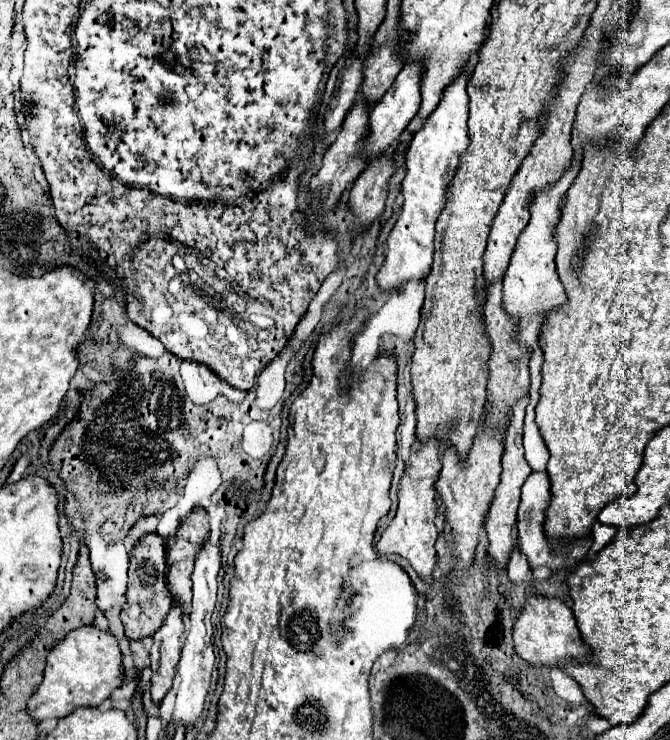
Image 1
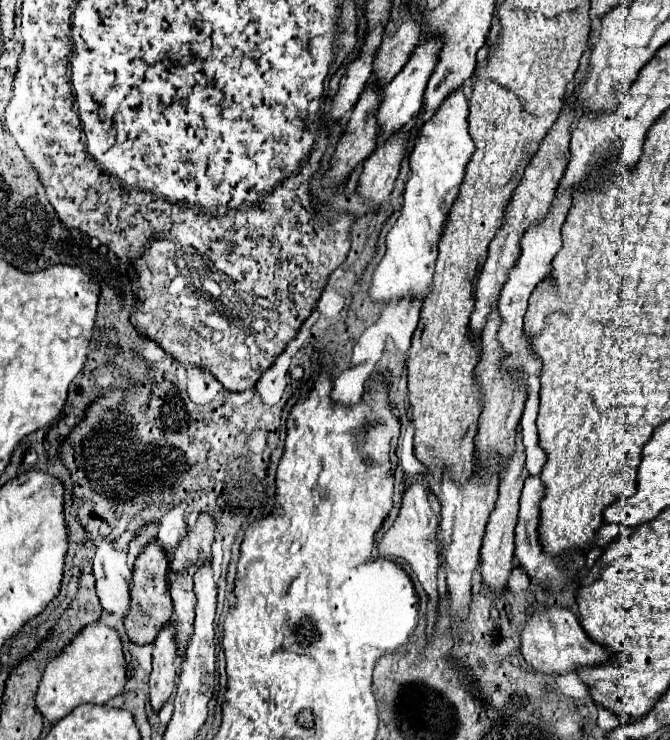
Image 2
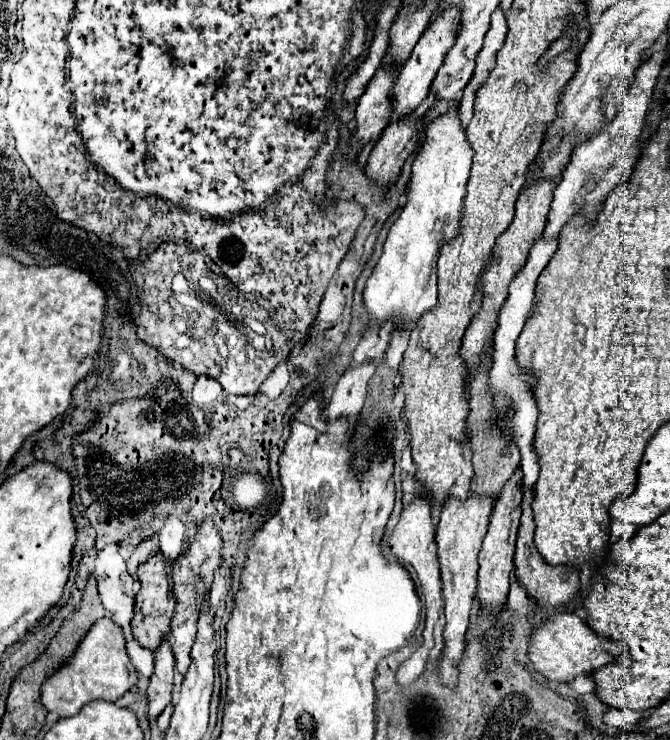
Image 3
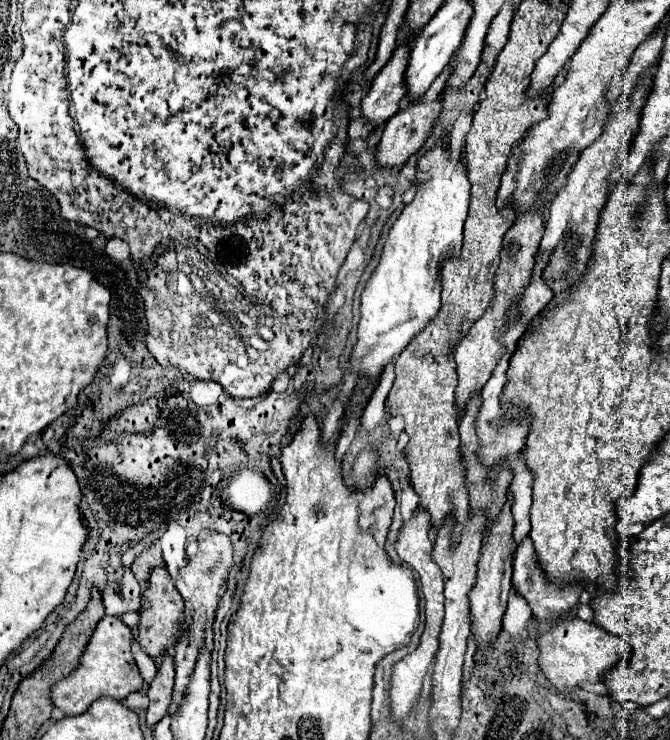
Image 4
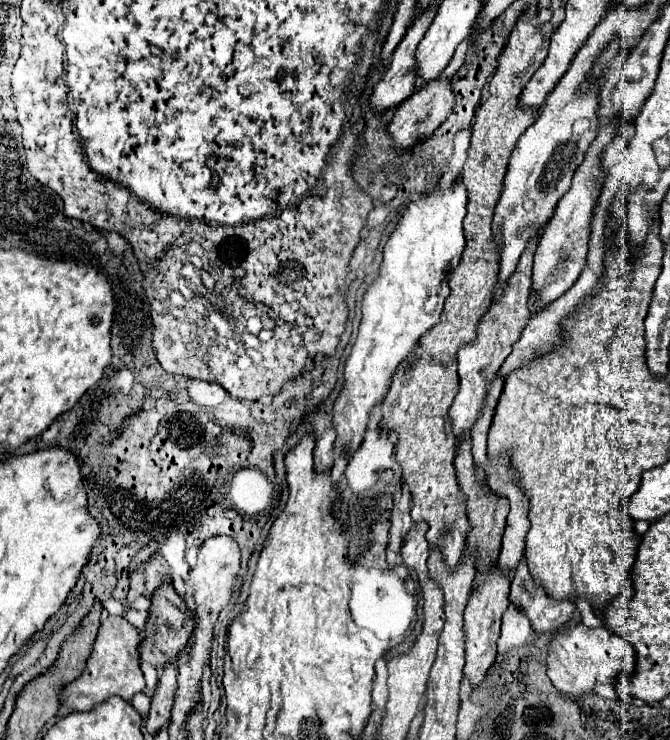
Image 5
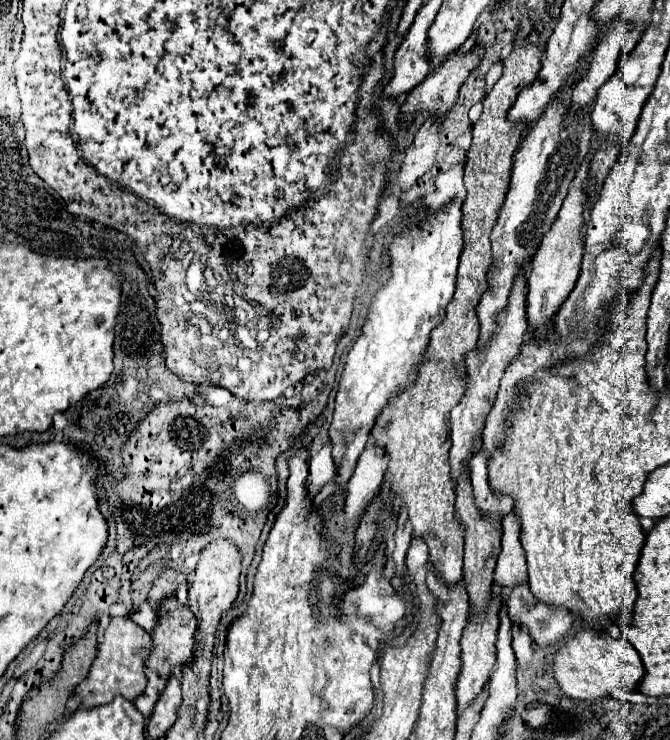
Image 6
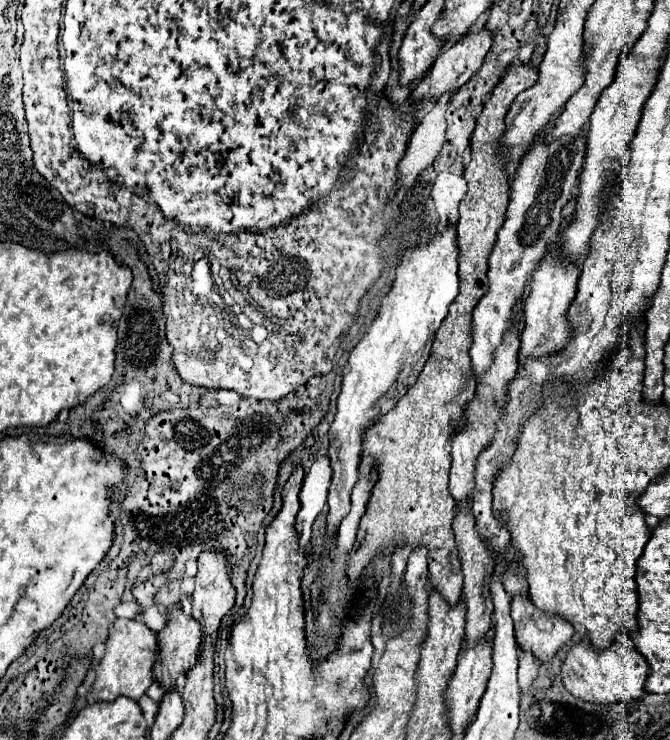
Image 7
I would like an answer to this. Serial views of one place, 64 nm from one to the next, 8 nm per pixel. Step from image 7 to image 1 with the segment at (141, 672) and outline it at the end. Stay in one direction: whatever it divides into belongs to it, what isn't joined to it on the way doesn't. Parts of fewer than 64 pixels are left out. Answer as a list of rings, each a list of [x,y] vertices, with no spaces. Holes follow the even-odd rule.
[[[84,626],[70,632],[46,658],[44,680],[28,700],[28,712],[36,722],[46,718],[64,718],[78,706],[100,706],[124,682],[122,654],[116,638],[96,626]]]

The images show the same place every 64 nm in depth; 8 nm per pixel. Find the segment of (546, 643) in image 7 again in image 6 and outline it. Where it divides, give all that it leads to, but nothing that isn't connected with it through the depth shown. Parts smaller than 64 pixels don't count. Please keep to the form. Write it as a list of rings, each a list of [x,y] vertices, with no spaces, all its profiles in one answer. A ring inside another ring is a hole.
[[[528,584],[514,588],[506,604],[510,620],[516,626],[526,628],[532,642],[540,648],[550,648],[562,642],[572,628],[572,614],[564,608],[536,602]]]

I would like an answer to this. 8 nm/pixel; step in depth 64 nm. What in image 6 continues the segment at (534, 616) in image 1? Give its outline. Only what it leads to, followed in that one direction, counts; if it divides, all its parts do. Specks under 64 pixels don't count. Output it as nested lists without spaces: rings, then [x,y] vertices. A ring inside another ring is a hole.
[[[590,628],[572,636],[554,656],[554,676],[560,688],[578,700],[598,700],[610,696],[612,690],[622,688],[636,692],[644,678],[644,664],[640,654],[626,638],[614,638],[612,634],[594,634]]]

